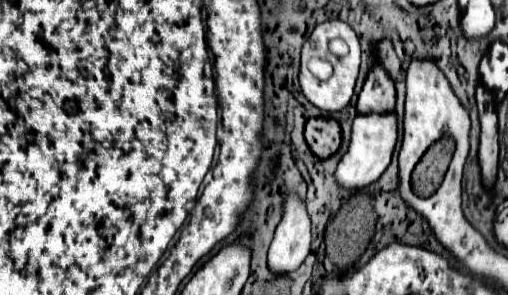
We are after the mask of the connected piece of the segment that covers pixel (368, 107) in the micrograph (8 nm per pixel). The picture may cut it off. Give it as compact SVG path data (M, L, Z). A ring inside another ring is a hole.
M373 66L367 74L363 90L357 100L357 110L369 114L375 110L395 110L395 84L383 66Z

